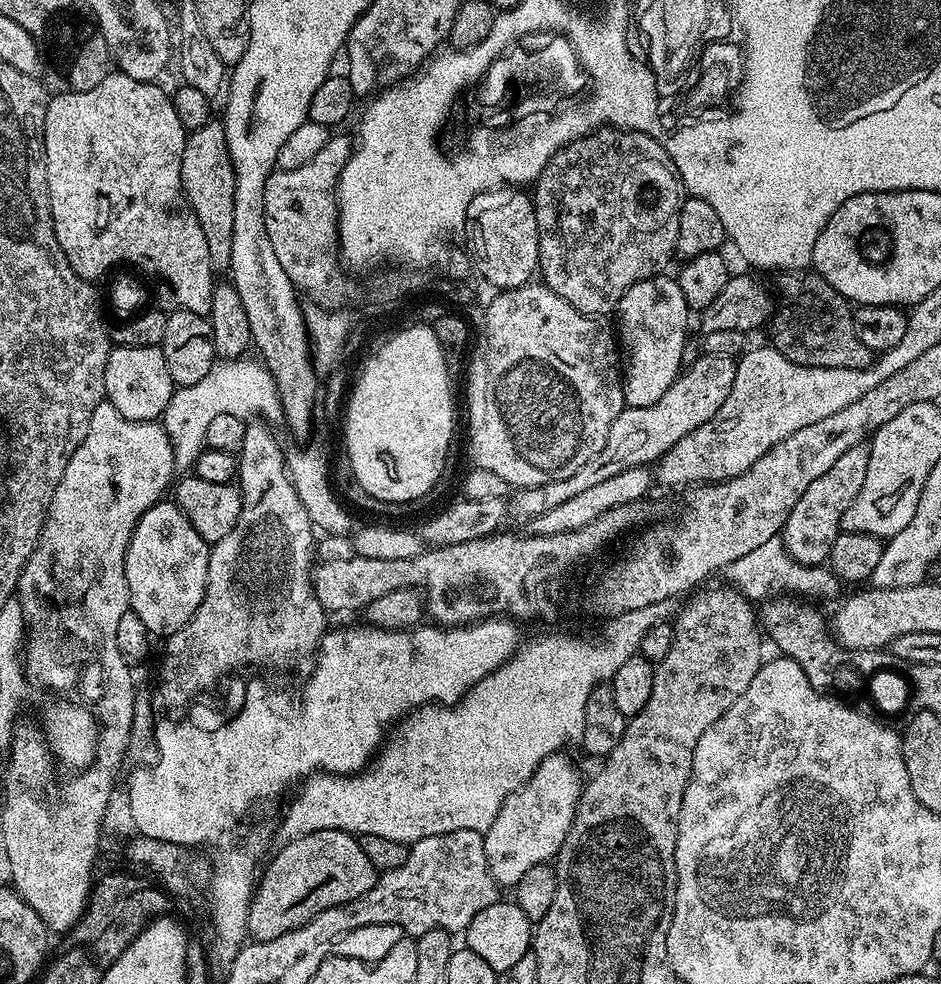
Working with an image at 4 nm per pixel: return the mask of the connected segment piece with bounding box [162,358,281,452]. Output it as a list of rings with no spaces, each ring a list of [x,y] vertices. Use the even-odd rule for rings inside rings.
[[[246,358],[217,359],[202,382],[194,382],[194,386],[176,388],[173,391],[162,418],[178,418],[188,422],[188,446],[196,446],[198,451],[204,451],[206,426],[210,426],[216,412],[235,412],[245,418],[263,418],[268,422],[281,415],[280,395],[276,393],[271,372],[259,359],[244,359]]]

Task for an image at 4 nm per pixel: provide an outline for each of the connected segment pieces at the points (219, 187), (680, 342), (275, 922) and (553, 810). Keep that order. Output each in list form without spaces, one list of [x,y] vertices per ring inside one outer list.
[[[209,122],[200,128],[191,129],[187,133],[182,150],[182,186],[184,197],[192,207],[192,213],[198,218],[198,226],[202,226],[202,234],[206,237],[206,247],[210,249],[210,262],[213,269],[227,269],[230,262],[230,245],[234,243],[234,170],[232,159],[228,153],[228,143],[223,123]]]
[[[664,279],[643,280],[630,286],[614,313],[618,348],[622,353],[624,402],[629,408],[654,406],[654,402],[670,390],[685,363],[684,346],[689,339],[690,309],[686,298],[682,298],[679,283],[675,279]]]
[[[336,828],[318,830],[292,840],[290,846],[278,850],[278,854],[267,862],[269,864],[264,868],[264,877],[255,885],[248,907],[248,936],[253,941],[278,938],[278,934],[298,930],[298,926],[310,922],[322,914],[322,910],[330,910],[330,906],[342,906],[346,902],[354,902],[354,898],[362,898],[362,894],[374,887],[378,875],[370,858],[366,858],[366,850],[362,850],[359,839],[353,833],[340,832]]]
[[[564,755],[547,756],[524,787],[505,798],[498,810],[498,818],[494,818],[487,832],[483,833],[486,862],[497,885],[515,886],[526,870],[555,861],[560,853],[562,842],[576,817],[582,791],[580,772],[572,765],[571,758]]]

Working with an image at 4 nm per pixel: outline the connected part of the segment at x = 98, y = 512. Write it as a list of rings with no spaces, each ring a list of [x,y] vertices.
[[[107,402],[99,404],[94,410],[94,414],[90,414],[90,430],[86,430],[86,438],[82,438],[78,450],[74,450],[70,462],[66,462],[66,474],[62,474],[62,482],[58,482],[58,490],[54,490],[54,498],[48,507],[48,517],[44,520],[42,534],[34,546],[34,554],[30,554],[30,558],[20,575],[18,599],[26,621],[26,647],[22,652],[22,663],[25,673],[31,679],[33,676],[34,679],[41,680],[48,688],[64,688],[67,684],[75,682],[84,656],[92,656],[95,652],[104,652],[107,648],[109,651],[115,645],[118,618],[122,618],[122,614],[126,614],[130,610],[126,570],[124,569],[124,555],[128,549],[128,543],[134,534],[138,518],[142,518],[142,514],[146,514],[146,510],[150,510],[150,506],[160,503],[162,497],[167,493],[164,491],[167,490],[168,483],[170,483],[169,488],[173,483],[172,472],[175,473],[176,471],[172,440],[166,434],[163,423],[122,418],[122,414],[118,414],[118,410],[114,410],[114,406]]]

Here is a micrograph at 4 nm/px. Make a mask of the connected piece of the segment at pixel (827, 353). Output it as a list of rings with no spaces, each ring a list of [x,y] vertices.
[[[815,272],[783,273],[778,279],[777,304],[768,324],[771,345],[787,360],[811,368],[864,369],[872,364],[874,353],[858,342],[853,330],[852,308],[840,292],[834,290],[824,278]]]

